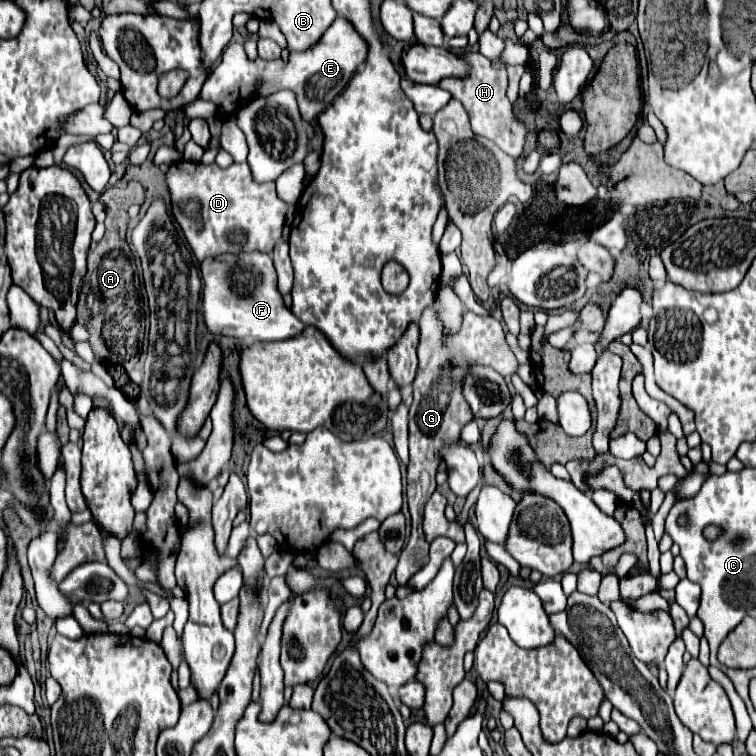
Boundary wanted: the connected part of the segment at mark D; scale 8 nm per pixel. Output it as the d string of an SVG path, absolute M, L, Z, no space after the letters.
M172 163L168 169L172 213L182 227L198 261L222 253L272 253L286 221L288 205L278 197L276 183L256 183L248 163L234 163L228 169L216 163Z

